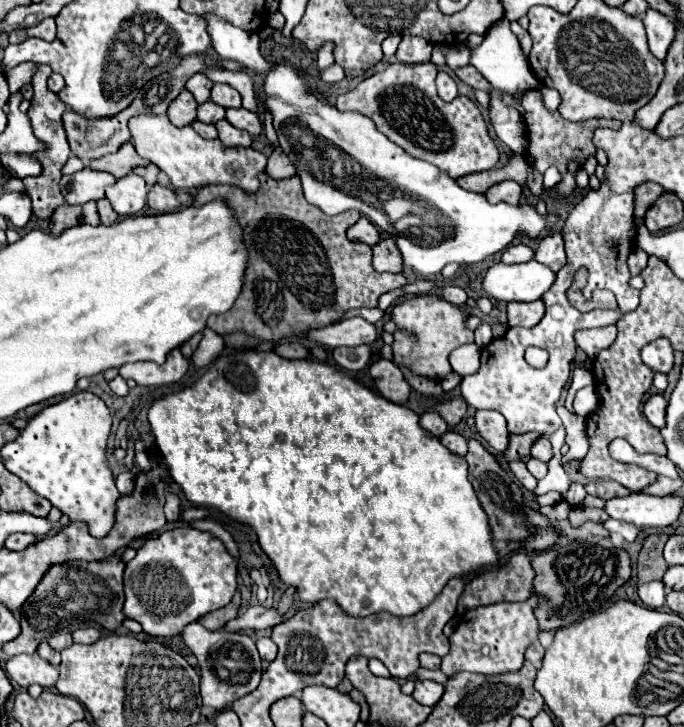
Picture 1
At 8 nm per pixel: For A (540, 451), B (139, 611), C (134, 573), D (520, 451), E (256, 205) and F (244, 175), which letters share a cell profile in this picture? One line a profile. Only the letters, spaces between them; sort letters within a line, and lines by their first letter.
A
B C
D
E
F

